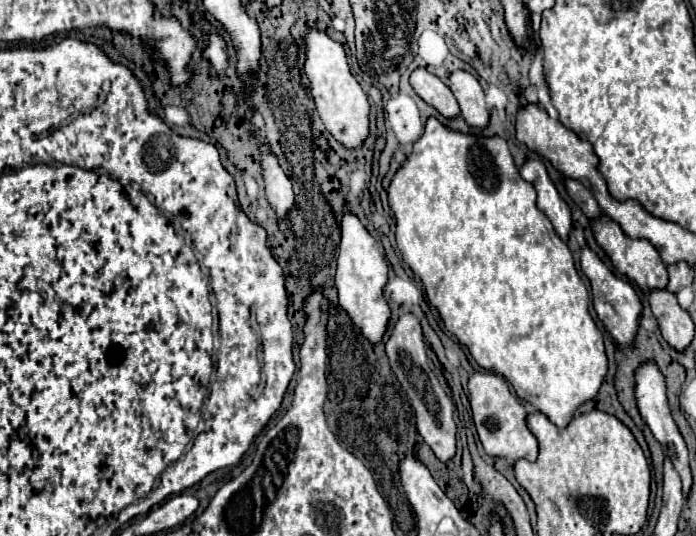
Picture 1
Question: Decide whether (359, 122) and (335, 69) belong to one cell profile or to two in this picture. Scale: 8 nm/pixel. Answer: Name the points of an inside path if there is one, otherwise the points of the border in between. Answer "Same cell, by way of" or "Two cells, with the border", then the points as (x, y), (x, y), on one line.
Same cell, by way of (339, 98)

